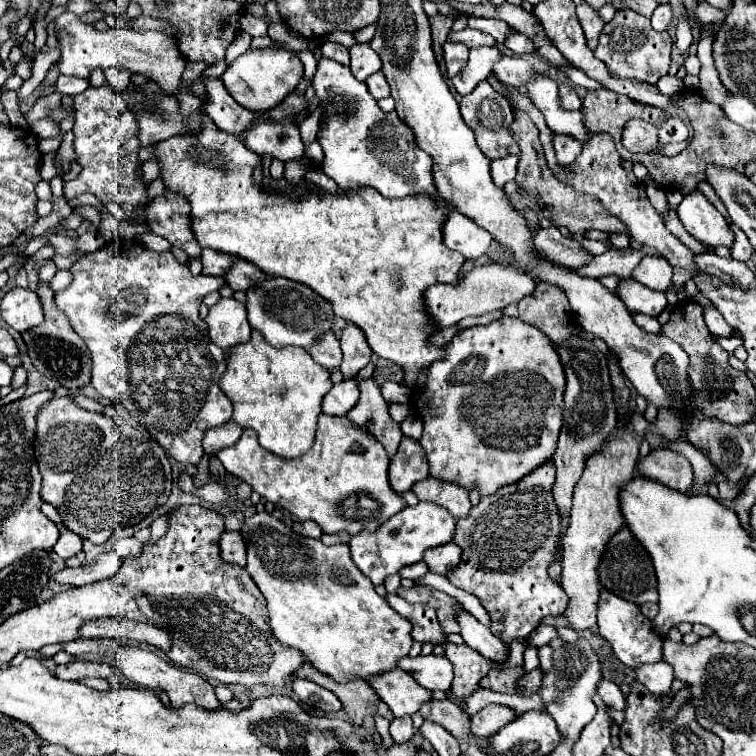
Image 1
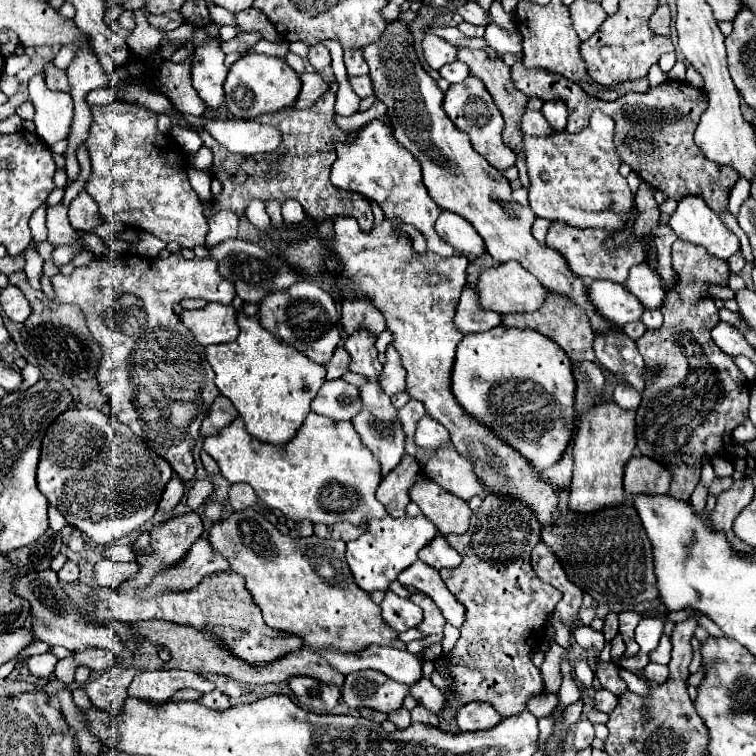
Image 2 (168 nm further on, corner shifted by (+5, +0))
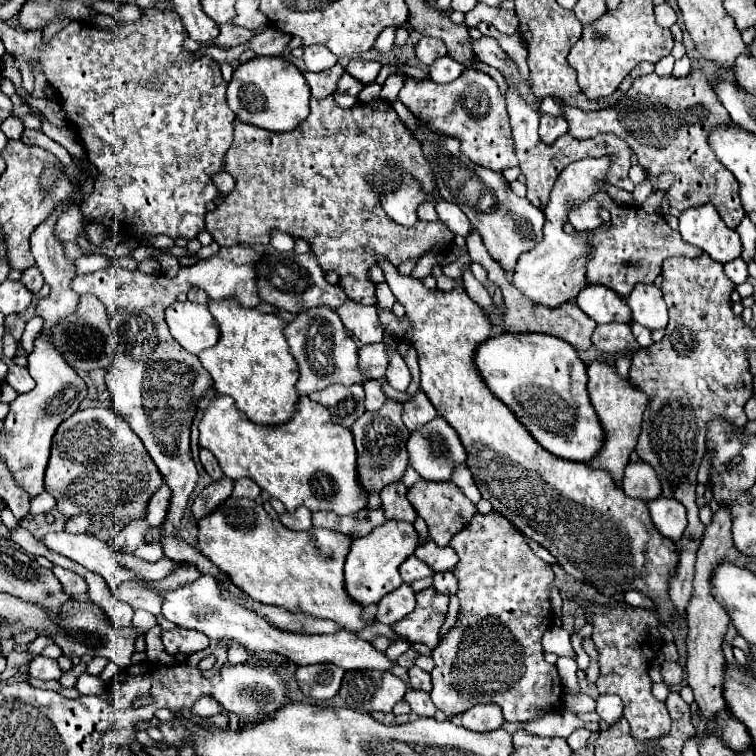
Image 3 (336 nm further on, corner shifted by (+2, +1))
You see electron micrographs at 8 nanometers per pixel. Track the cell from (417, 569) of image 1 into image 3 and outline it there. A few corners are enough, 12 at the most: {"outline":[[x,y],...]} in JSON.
{"outline":[[410,555],[400,565],[400,575],[406,583],[434,575],[426,563]]}

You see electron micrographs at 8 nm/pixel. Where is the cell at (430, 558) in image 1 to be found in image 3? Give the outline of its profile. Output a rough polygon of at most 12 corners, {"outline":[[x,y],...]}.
{"outline":[[432,539],[414,553],[432,571],[452,571],[458,555]]}

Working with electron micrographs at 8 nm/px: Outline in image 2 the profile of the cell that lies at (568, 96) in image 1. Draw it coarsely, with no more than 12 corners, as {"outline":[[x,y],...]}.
{"outline":[[549,100],[541,110],[547,122],[563,132],[567,106],[561,100]]}

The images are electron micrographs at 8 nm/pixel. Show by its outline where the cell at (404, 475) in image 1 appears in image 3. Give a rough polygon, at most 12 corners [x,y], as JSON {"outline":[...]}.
{"outline":[[402,481],[382,489],[386,519],[414,523]]}

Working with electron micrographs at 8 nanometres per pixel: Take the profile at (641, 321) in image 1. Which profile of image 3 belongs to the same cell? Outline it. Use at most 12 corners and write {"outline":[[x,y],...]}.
{"outline":[[630,323],[632,335],[642,349],[654,343],[650,331],[638,323]]}

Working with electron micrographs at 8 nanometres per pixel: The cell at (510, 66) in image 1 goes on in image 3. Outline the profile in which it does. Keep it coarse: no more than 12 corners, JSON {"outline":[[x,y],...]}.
{"outline":[[700,69],[638,77],[568,133],[614,133],[670,207],[712,203],[736,229],[738,181],[708,147],[728,111]]}

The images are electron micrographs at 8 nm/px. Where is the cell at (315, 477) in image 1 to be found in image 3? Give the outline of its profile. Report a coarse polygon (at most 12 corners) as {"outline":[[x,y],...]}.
{"outline":[[216,395],[200,425],[230,479],[296,511],[366,507],[350,429],[310,397],[282,425]]}

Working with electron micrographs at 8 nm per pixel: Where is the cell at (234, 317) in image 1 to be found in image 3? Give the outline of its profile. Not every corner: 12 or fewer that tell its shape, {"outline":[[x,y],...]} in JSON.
{"outline":[[206,305],[166,309],[172,337],[194,355],[216,345],[218,325]]}

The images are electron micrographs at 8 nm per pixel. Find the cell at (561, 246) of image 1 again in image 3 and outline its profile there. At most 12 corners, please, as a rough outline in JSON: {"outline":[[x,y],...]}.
{"outline":[[610,203],[588,281],[628,297],[672,255],[700,257],[660,213]]}

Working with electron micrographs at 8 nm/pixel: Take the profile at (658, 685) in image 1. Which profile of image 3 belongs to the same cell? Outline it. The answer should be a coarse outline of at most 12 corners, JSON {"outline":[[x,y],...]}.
{"outline":[[664,663],[664,683],[678,685],[684,671],[678,663]]}

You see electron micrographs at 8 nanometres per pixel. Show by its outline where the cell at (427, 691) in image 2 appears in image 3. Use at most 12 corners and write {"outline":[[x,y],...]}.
{"outline":[[420,667],[408,669],[414,689],[432,689],[430,673]]}

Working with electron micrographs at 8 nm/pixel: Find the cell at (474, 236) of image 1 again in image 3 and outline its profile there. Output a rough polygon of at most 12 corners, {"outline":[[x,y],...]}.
{"outline":[[456,203],[436,205],[440,221],[454,235],[468,235],[470,221]]}

